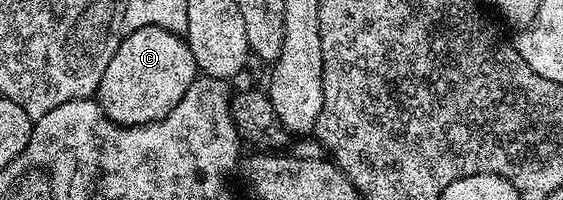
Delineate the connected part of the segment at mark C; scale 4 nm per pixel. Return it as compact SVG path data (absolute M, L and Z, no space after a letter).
M145 26L139 30L129 31L122 43L116 48L108 68L98 85L96 101L118 126L146 126L149 122L158 122L188 92L199 73L194 63L192 52L185 37L168 32L159 26Z

